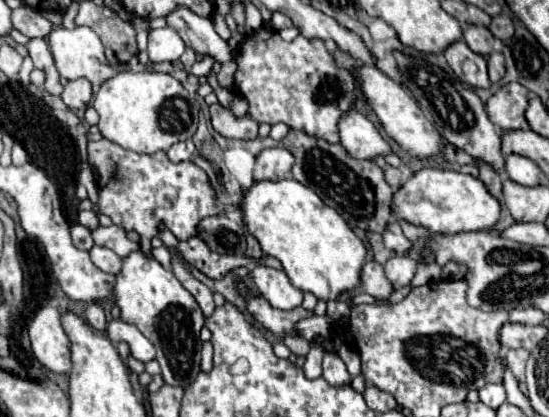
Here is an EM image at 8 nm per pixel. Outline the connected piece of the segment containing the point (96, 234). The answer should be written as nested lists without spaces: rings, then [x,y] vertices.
[[[109,225],[109,227],[97,227],[91,231],[93,235],[93,241],[95,245],[103,245],[103,247],[109,247],[111,251],[115,251],[119,257],[125,257],[129,251],[137,249],[139,243],[133,243],[127,239],[125,235],[125,229],[123,227],[117,227],[117,225]]]

